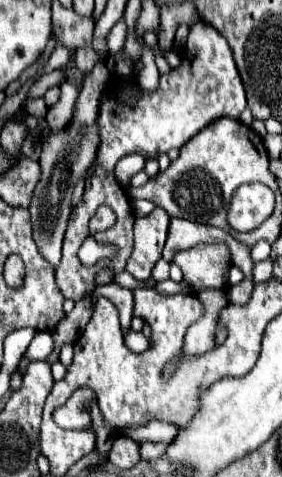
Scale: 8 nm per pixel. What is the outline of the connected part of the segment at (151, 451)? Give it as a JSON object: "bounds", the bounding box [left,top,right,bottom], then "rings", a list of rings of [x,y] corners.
{"bounds":[140,441,166,461],"rings":[[[152,441],[140,443],[140,455],[144,461],[150,461],[154,457],[162,457],[164,451],[166,451],[166,445],[162,445],[162,443],[152,443]]]}

